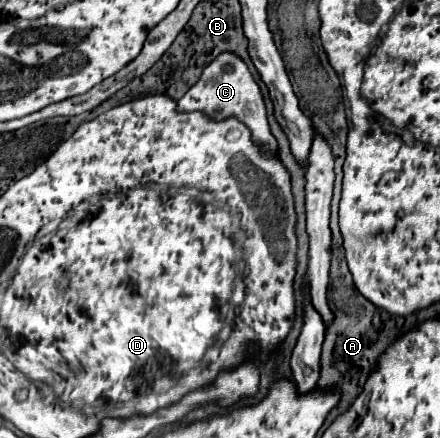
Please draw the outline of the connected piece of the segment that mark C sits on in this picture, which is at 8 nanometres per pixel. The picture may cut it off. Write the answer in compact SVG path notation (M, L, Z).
M222 52L204 68L200 80L178 100L178 108L180 112L202 110L202 112L208 112L208 116L216 116L216 118L238 116L240 122L248 124L258 144L268 144L268 148L276 148L276 138L270 134L270 128L268 128L266 108L264 108L260 88L252 78L248 66L232 52Z

